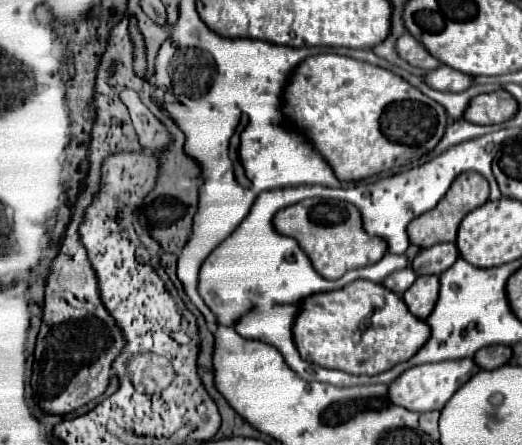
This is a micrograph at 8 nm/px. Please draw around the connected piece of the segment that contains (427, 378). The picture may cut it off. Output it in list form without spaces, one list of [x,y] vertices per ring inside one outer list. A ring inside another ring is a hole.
[[[463,358],[463,360],[445,360],[445,362],[435,362],[435,364],[421,364],[405,370],[391,386],[389,386],[389,400],[397,406],[403,406],[407,410],[415,412],[431,412],[431,410],[441,410],[445,402],[455,394],[457,388],[461,388],[475,372],[481,368],[475,364],[473,358]]]

